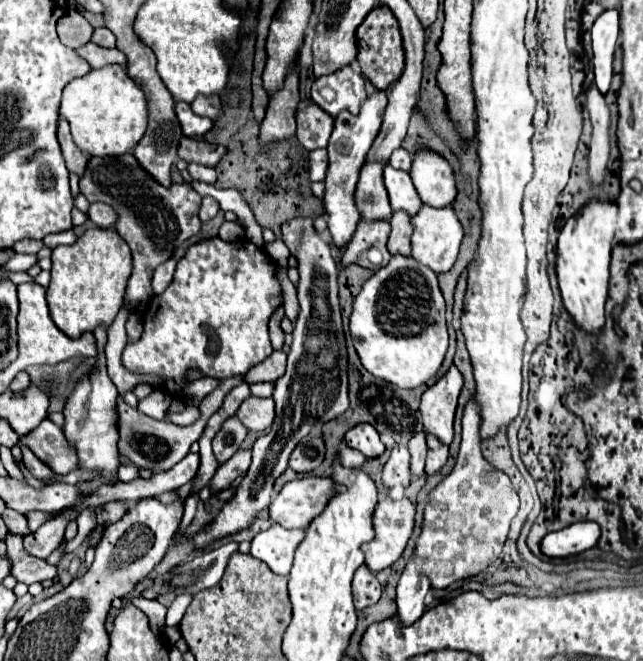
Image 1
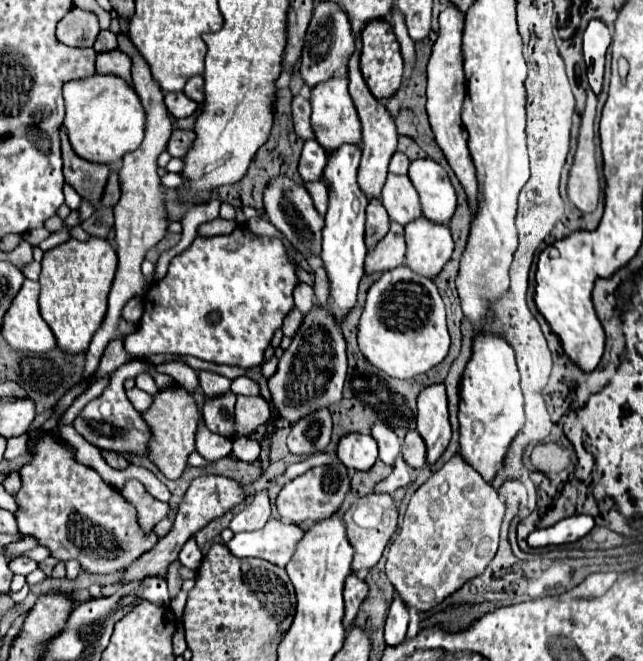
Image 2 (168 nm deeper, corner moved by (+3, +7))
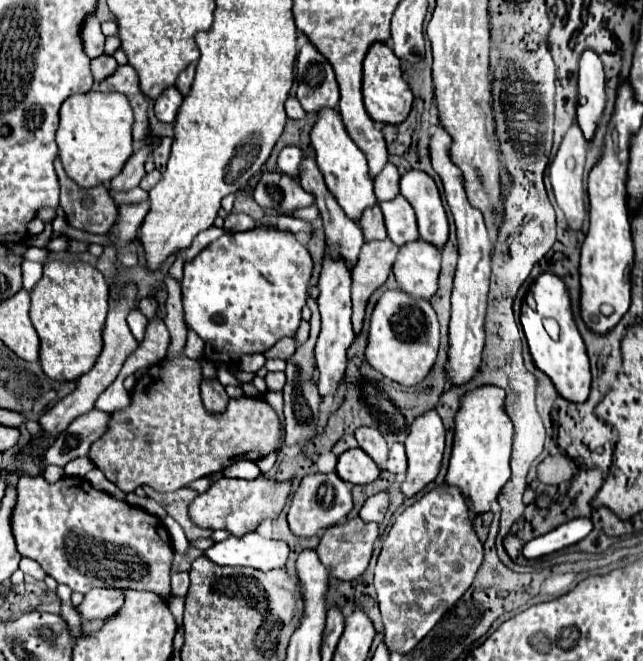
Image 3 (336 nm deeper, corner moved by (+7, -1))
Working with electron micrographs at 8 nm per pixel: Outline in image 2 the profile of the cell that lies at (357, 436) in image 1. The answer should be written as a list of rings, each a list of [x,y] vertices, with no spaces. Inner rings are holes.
[[[347,434],[339,440],[337,458],[353,470],[369,470],[377,460],[375,440],[367,434]]]

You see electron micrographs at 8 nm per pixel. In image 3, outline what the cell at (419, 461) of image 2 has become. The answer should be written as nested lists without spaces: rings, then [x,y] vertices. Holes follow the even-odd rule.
[[[393,444],[387,460],[387,470],[395,474],[405,474],[407,472],[407,454],[403,444]]]

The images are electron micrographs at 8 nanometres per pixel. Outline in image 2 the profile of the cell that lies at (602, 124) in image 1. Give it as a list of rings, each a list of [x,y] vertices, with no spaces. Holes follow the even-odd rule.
[[[587,90],[587,104],[581,114],[575,158],[573,158],[573,166],[569,170],[569,180],[567,180],[569,200],[581,212],[593,212],[597,208],[597,202],[601,196],[601,180],[599,180],[599,172],[597,172],[595,142],[593,142],[595,106],[597,106],[597,96],[591,94],[591,90]]]

